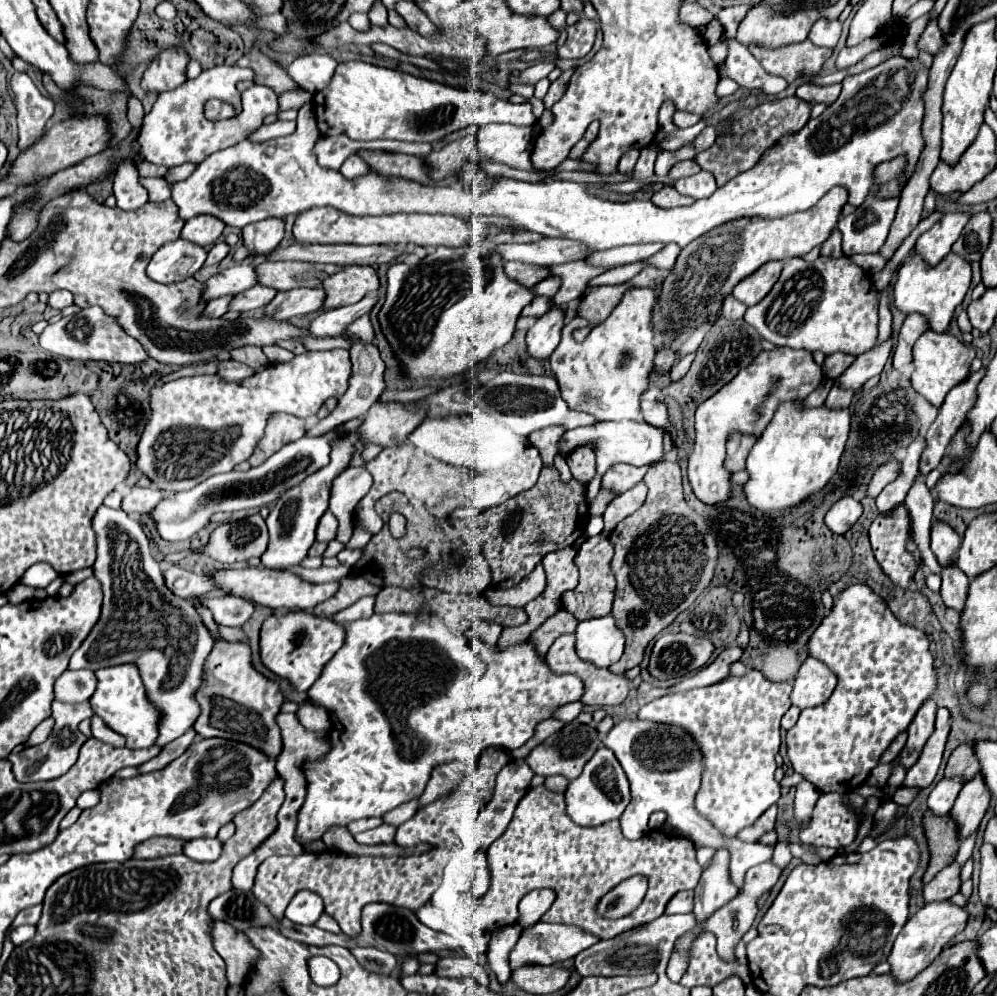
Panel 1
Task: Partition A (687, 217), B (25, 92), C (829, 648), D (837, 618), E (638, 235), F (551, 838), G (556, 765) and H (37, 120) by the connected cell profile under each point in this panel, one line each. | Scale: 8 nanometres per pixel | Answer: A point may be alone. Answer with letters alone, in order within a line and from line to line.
A E
B H
C D
F
G

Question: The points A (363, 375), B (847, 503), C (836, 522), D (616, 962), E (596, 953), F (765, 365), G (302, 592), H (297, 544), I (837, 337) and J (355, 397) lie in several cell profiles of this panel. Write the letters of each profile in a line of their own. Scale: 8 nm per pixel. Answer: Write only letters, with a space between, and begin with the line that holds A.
A J
B C
D E
F
G
H
I

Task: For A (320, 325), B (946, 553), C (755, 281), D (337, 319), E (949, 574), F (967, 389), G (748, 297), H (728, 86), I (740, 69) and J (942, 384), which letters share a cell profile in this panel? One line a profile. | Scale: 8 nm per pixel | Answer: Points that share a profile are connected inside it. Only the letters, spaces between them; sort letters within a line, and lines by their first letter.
A D
B
C G
E
F
H
I
J

